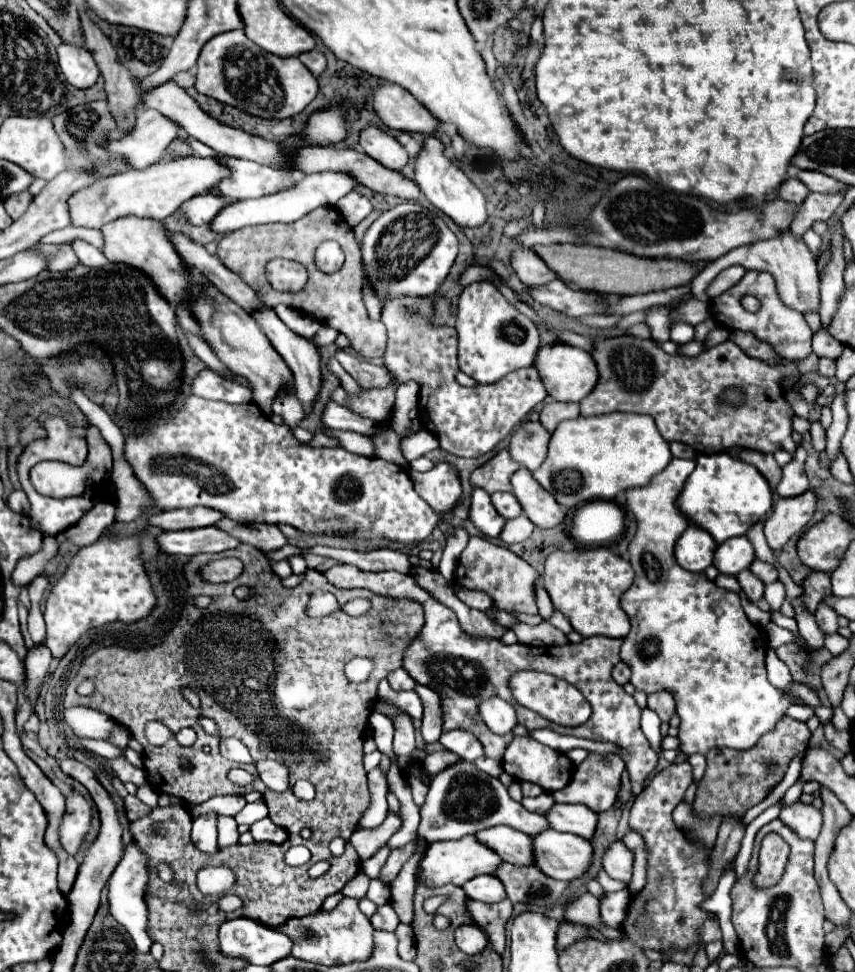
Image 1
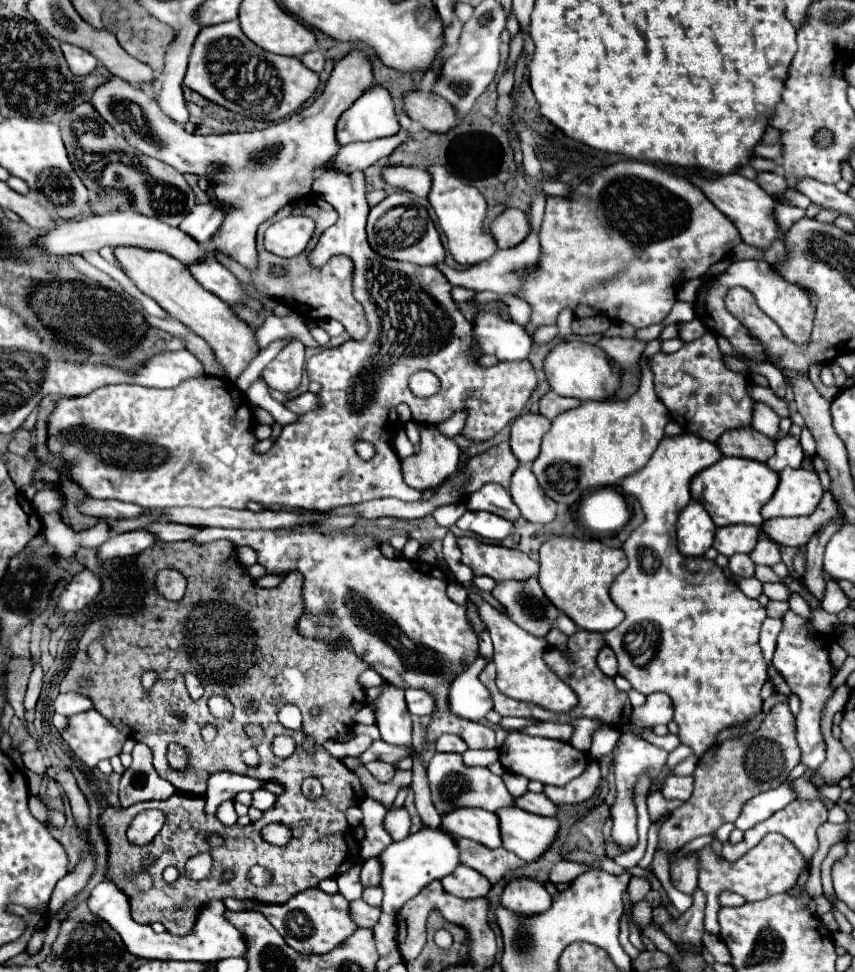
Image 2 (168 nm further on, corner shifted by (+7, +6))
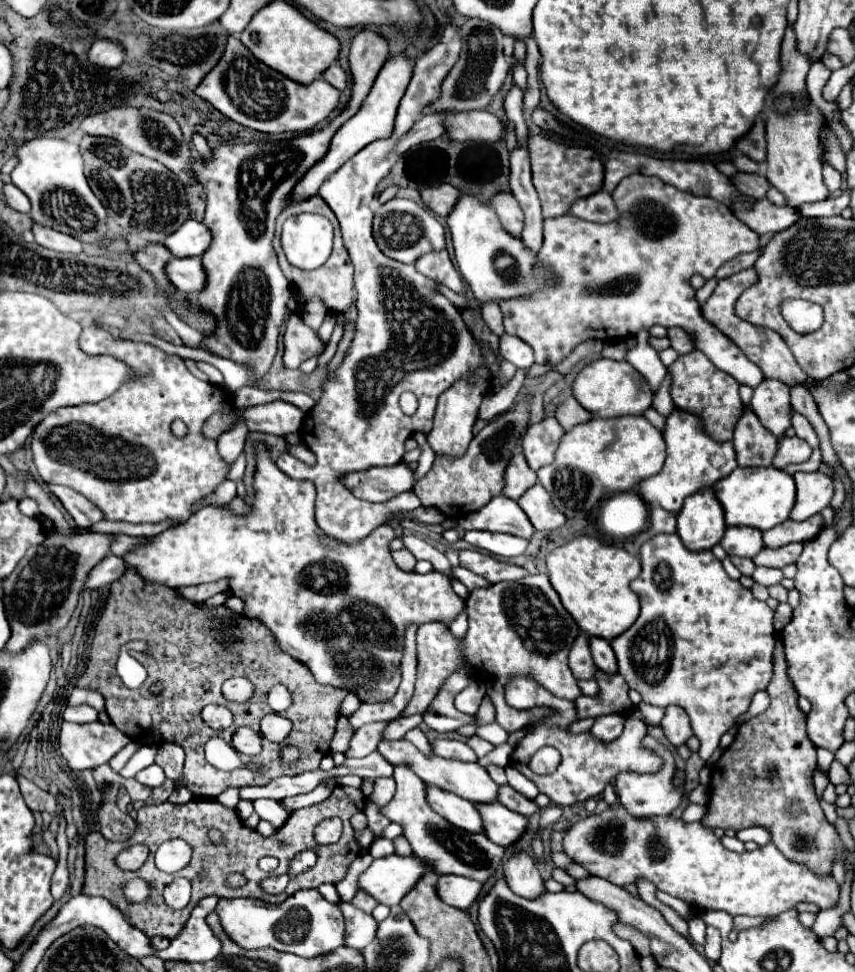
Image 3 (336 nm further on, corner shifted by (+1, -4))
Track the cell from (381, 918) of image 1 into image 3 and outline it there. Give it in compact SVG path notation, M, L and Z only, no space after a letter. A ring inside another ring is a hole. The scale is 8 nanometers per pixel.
M341 901L339 907L345 917L345 947L353 947L353 949L367 947L377 933L377 921L373 919L373 915L363 913L361 909L345 901Z

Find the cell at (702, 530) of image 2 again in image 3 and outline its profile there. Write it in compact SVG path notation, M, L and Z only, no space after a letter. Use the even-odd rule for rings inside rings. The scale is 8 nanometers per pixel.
M713 487L689 495L677 515L677 535L689 551L711 549L721 541L725 527L725 513Z

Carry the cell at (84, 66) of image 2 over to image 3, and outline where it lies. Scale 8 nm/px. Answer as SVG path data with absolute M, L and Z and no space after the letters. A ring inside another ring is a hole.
M97 39L89 49L89 61L99 67L115 69L125 59L125 47L115 39Z

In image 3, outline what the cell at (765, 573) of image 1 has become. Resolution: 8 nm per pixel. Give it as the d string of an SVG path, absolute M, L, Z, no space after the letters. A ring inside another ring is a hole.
M791 543L779 549L763 549L759 555L753 557L755 565L763 565L763 567L775 567L775 569L783 569L789 563L795 563L797 557L803 551L803 543Z

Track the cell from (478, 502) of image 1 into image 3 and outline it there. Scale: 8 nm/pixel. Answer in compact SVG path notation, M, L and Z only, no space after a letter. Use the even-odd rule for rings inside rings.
M467 531L463 535L467 543L479 549L487 549L499 557L517 557L527 549L527 541L521 537L505 535L505 533L489 533L489 531Z

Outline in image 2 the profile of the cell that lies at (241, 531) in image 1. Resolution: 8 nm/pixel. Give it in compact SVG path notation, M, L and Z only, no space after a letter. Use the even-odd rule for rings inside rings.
M151 523L147 531L151 531L157 537L163 537L163 541L183 541L183 539L193 539L195 533L201 527L191 527L191 525L179 525L179 523Z

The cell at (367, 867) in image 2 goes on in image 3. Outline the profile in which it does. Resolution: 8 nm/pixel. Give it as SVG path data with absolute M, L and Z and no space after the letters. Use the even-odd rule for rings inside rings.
M357 891L357 895L351 899L351 903L355 907L359 907L361 911L365 911L365 913L371 913L375 909L375 905L377 905L377 901L373 897L369 897L367 893L363 893L363 891Z

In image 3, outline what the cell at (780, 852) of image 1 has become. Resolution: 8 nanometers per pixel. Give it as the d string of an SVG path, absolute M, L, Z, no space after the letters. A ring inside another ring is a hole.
M621 805L609 807L603 813L595 813L587 819L573 823L563 837L563 851L573 859L573 863L585 867L591 875L603 877L615 885L631 885L639 879L647 879L657 889L683 899L693 901L691 907L697 913L703 911L725 911L729 915L781 915L793 909L797 903L815 903L821 909L829 909L839 901L839 885L833 877L817 877L807 867L789 861L781 851L769 843L755 851L733 853L725 849L713 829L705 827L701 821L685 823L681 817L663 815L661 819L633 819Z

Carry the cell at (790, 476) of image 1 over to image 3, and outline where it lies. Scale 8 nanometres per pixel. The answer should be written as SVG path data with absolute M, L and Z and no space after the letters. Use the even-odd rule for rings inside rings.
M781 437L777 453L773 457L773 465L777 469L783 469L789 463L801 463L807 461L811 455L811 447L799 439L799 437Z

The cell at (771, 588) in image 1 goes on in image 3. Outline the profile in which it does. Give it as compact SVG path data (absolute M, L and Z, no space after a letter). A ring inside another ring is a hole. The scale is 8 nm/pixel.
M757 567L755 573L753 573L753 579L765 587L773 585L773 583L779 583L783 579L783 573L777 571L777 569L765 569L765 567Z

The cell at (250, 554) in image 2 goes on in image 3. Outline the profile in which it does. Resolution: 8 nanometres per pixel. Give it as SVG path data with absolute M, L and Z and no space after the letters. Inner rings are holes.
M217 581L217 583L209 583L209 585L195 585L195 587L179 587L175 589L183 599L191 601L191 603L203 603L205 599L225 591L229 587L227 581Z

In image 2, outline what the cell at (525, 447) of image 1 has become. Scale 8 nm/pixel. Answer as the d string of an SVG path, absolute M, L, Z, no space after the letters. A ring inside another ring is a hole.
M525 413L519 415L511 425L511 451L523 465L531 465L541 447L543 435L549 431L551 421L541 417L539 413Z

